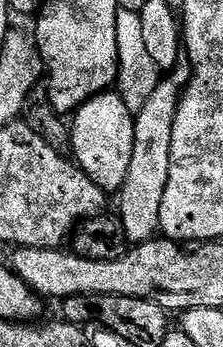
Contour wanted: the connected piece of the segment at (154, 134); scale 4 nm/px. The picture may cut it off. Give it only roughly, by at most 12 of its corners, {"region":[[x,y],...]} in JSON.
{"region":[[159,79],[134,118],[116,209],[131,245],[155,239],[184,80]]}

